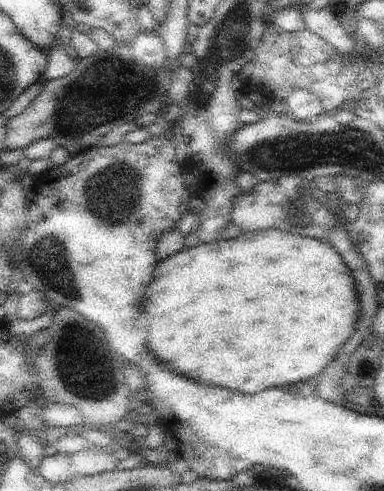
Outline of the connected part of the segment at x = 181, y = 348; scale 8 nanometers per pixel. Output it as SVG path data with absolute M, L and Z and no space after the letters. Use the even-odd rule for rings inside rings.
M276 228L242 232L235 238L223 237L215 242L200 242L195 247L182 248L156 266L152 281L146 288L145 302L141 305L141 309L146 321L146 345L150 347L150 351L154 351L154 355L160 357L163 364L168 364L175 372L201 384L228 388L248 395L273 387L286 388L320 375L352 337L358 318L361 316L357 283L350 268L334 246L312 236L301 236Z

